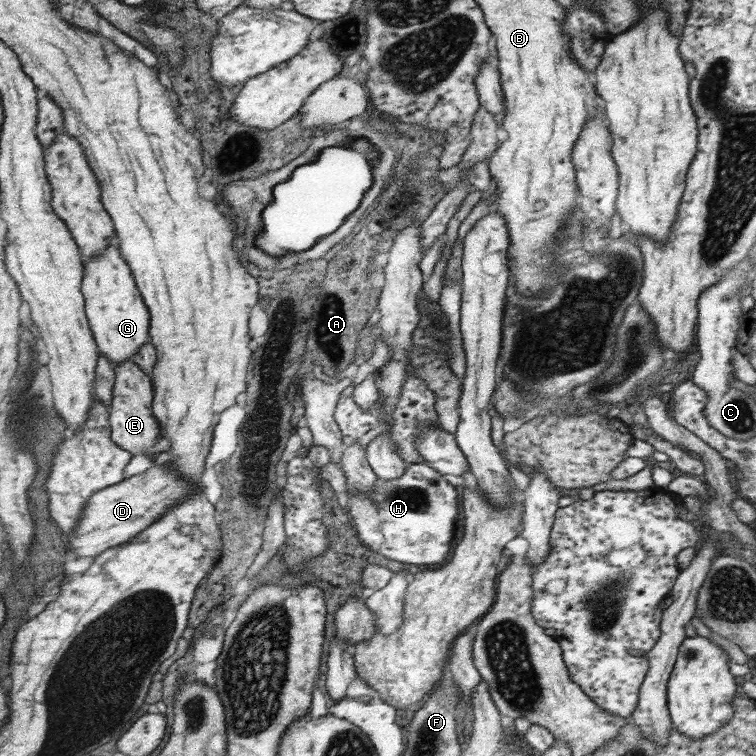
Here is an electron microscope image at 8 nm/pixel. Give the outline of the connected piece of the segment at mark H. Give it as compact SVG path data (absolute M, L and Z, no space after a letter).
M409 464L397 480L377 478L373 494L354 489L348 483L346 494L347 500L342 502L340 512L350 517L351 526L372 550L396 562L427 567L443 565L447 562L445 556L452 556L457 522L461 518L462 493L435 467Z

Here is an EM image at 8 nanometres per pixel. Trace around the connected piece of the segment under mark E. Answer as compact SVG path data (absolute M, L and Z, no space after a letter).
M131 358L115 365L114 368L116 386L110 407L110 423L114 441L125 448L127 452L131 452L133 456L151 456L152 454L152 459L154 459L157 453L154 454L149 450L160 439L161 423L157 421L153 410L155 390L152 377Z

